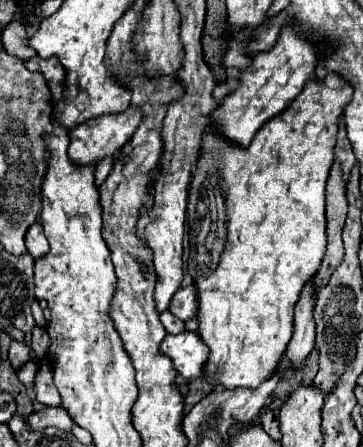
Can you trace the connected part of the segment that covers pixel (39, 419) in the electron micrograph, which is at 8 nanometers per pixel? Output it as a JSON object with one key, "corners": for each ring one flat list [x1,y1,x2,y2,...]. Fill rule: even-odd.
{"corners":[[57,406,57,408,45,408,41,412,33,412,29,416,29,426,31,428,55,426,59,430,71,430,75,426,75,420,69,416,69,412,63,406]]}

